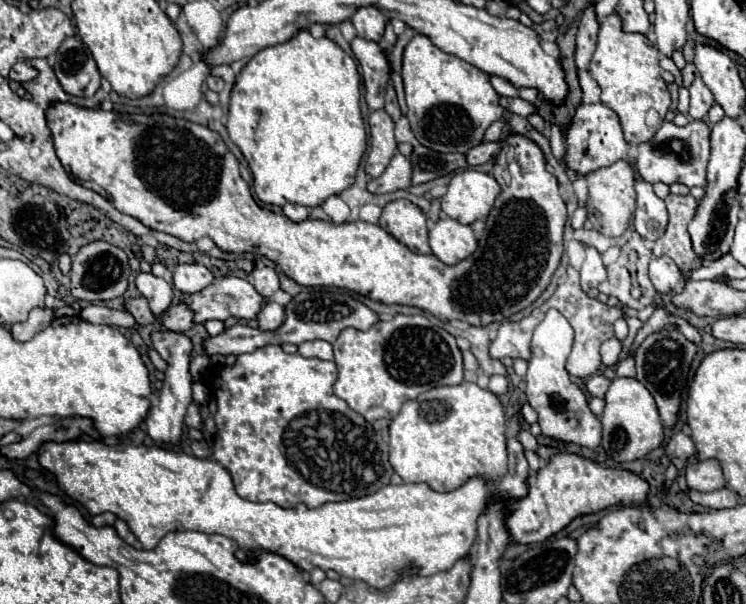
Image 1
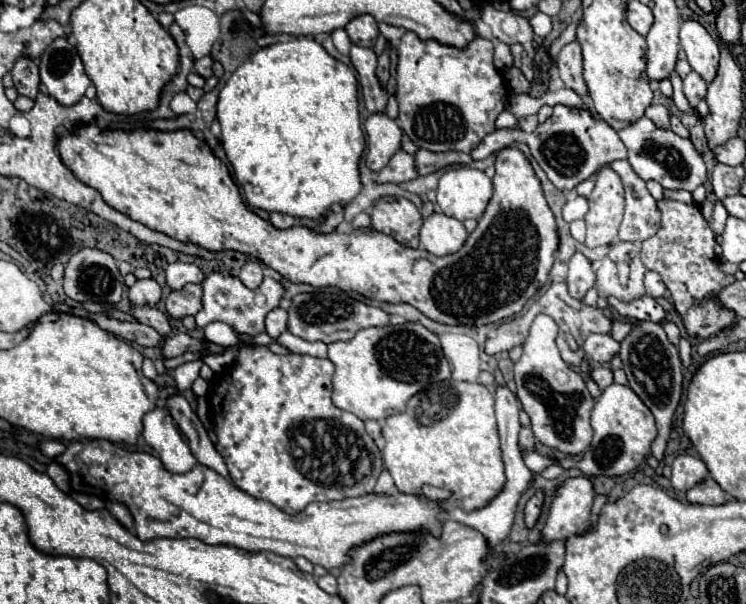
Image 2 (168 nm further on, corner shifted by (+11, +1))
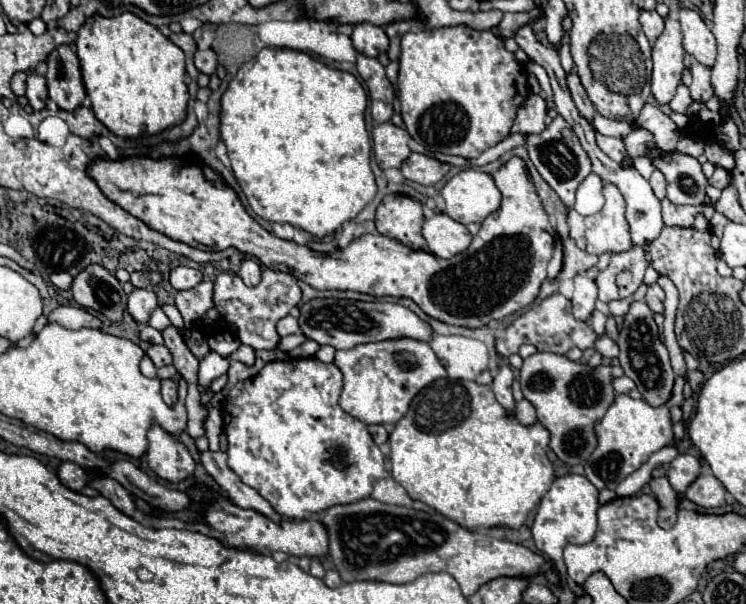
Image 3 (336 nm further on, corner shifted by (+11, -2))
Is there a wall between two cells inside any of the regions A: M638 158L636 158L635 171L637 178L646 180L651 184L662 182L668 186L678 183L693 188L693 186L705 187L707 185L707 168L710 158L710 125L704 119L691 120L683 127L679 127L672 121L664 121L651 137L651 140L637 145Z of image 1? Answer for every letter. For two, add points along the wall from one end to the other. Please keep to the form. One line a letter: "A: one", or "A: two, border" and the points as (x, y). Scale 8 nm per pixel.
A: one

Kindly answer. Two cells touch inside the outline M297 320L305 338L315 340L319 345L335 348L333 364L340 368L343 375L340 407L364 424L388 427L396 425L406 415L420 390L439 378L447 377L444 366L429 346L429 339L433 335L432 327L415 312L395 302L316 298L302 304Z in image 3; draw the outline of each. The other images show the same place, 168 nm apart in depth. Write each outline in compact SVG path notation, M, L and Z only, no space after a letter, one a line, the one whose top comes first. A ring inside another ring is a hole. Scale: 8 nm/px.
M316 298L302 304L298 317L301 332L305 338L315 340L319 345L330 345L335 350L351 350L352 347L383 340L413 338L422 342L432 339L433 329L426 321L409 308L395 302L345 300Z
M413 338L383 340L360 344L351 350L337 350L333 364L343 375L340 407L367 425L396 425L406 415L420 390L439 378L447 377L429 342Z

